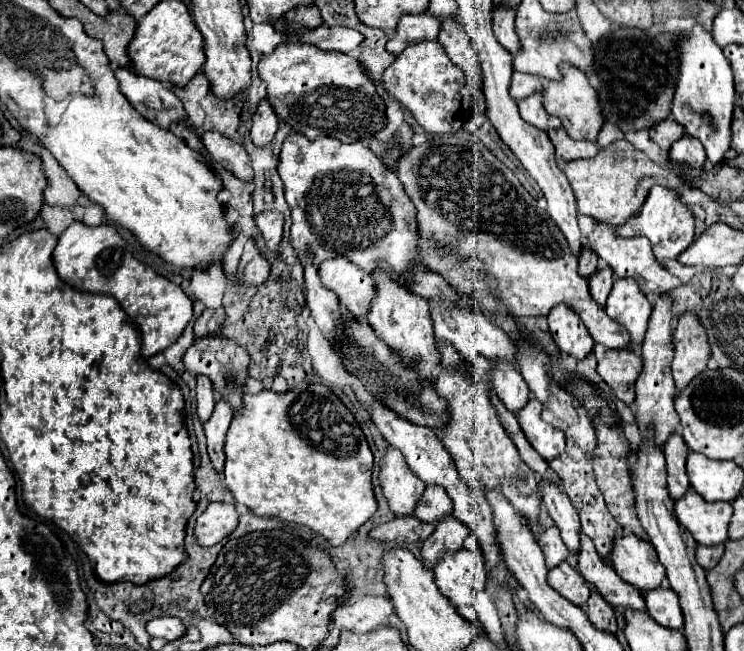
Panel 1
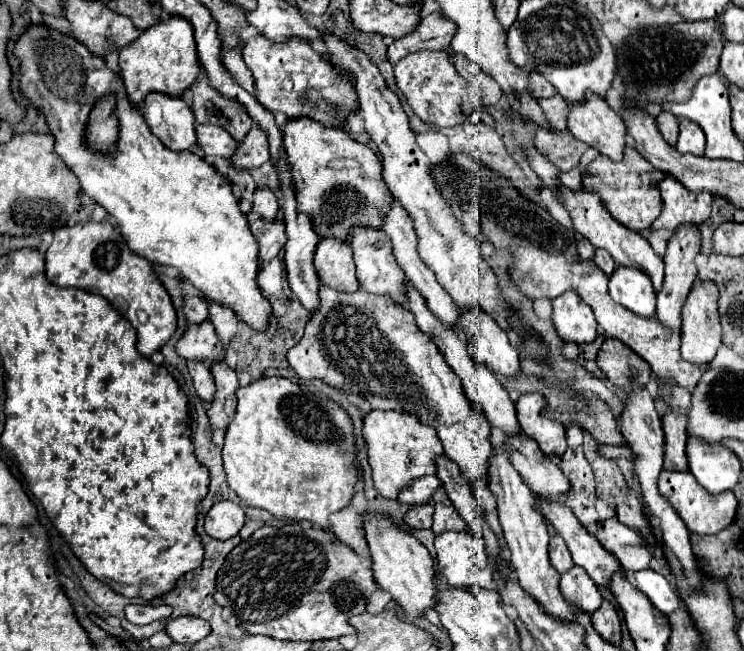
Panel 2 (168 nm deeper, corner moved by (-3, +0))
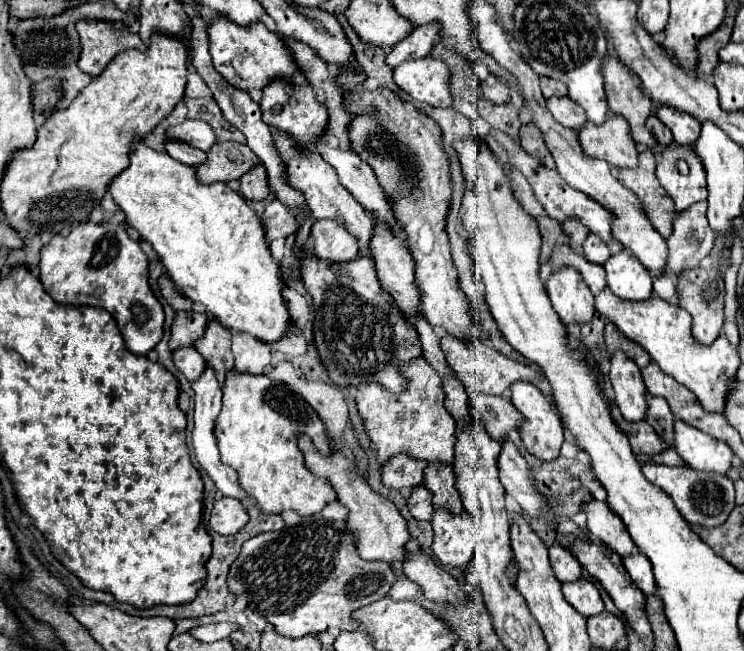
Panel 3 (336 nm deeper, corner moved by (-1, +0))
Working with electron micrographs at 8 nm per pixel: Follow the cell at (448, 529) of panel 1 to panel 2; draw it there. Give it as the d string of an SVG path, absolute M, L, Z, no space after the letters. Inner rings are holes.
M442 487L436 489L436 493L432 495L434 499L434 525L432 525L432 531L434 533L442 533L444 529L466 529L466 523L464 519L458 515L458 511L454 509L452 501L448 499L446 491Z

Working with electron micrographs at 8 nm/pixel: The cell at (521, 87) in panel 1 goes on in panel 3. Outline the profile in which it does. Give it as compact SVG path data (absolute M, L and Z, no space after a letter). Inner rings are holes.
M542 77L542 79L540 79L540 87L542 87L542 95L544 95L546 99L554 97L554 93L560 93L560 95L566 95L566 93L568 93L568 89L566 89L564 83L554 81L554 79L550 79L550 77Z

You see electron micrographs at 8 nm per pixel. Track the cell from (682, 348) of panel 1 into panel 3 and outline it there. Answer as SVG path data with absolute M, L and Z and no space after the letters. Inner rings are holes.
M690 269L678 277L678 299L680 307L692 315L692 337L700 345L712 345L722 329L722 309L724 309L724 279L718 269Z

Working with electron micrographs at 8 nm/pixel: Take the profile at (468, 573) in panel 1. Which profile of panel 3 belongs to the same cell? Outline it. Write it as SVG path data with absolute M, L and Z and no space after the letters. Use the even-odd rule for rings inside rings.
M436 509L432 517L434 543L432 553L444 567L468 571L476 547L478 521L470 513L450 515L446 509Z

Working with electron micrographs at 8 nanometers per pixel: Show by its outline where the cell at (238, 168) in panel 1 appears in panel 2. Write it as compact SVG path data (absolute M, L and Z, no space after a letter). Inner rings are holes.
M196 125L196 135L198 135L198 145L204 149L206 157L232 157L236 149L236 141L218 125Z

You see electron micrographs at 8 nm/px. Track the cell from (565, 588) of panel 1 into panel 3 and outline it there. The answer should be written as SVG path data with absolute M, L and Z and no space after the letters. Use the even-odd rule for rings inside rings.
M580 577L578 581L562 583L562 593L564 593L564 599L584 617L592 617L604 611L600 591L596 589L590 577Z

